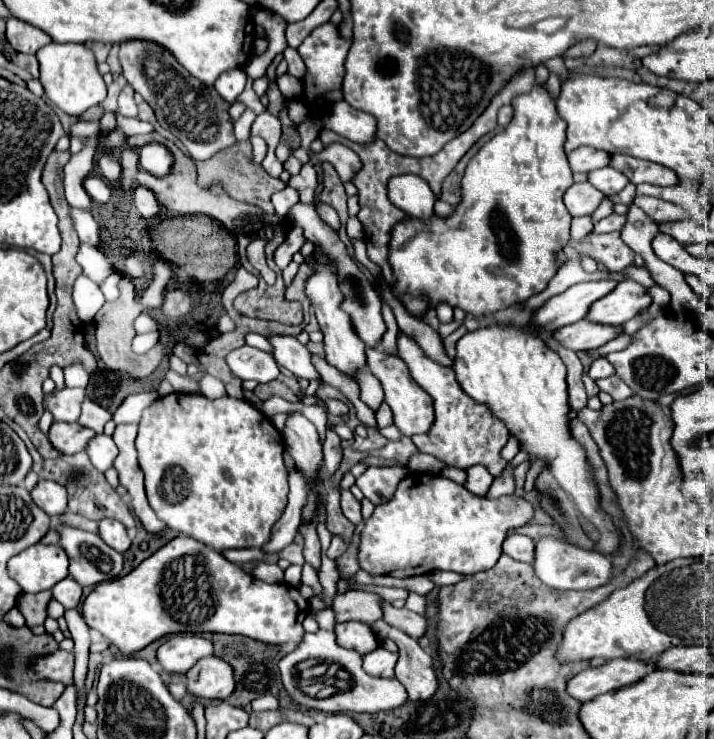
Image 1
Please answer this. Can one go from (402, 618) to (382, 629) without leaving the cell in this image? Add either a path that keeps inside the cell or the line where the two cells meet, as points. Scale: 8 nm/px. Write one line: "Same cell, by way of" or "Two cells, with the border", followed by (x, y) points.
Two cells, with the border (382, 618), (390, 625), (410, 635), (410, 637), (417, 638)

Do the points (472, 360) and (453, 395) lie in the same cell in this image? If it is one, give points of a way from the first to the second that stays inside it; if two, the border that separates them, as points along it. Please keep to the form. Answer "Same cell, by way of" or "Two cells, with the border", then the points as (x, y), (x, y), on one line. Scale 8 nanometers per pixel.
Two cells, with the border (451, 368), (460, 387), (477, 404), (484, 404), (485, 408), (488, 408), (489, 412), (496, 419), (504, 422), (511, 436)

